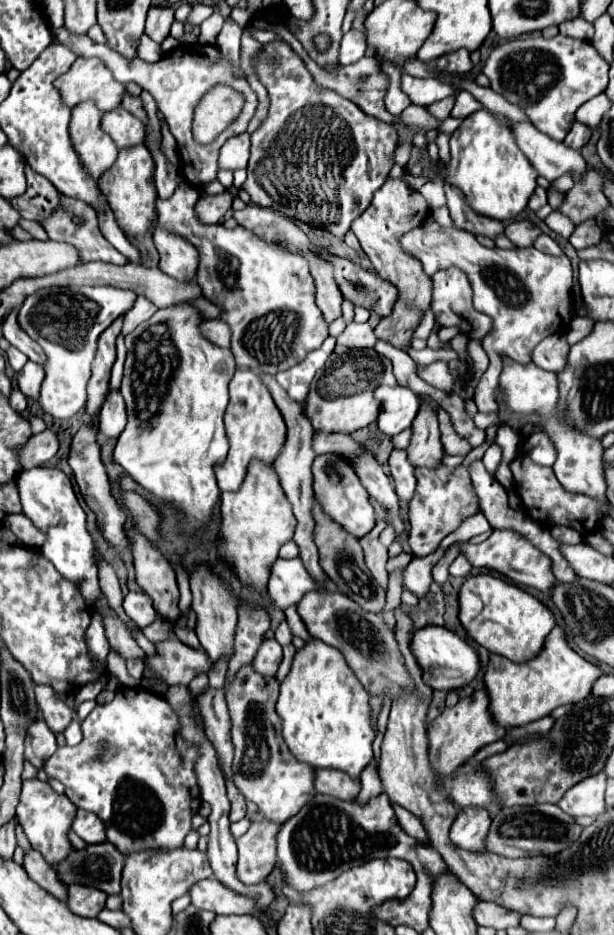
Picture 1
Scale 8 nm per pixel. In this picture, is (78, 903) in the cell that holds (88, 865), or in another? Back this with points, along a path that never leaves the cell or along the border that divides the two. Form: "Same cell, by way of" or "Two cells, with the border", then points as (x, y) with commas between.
Two cells, with the border (68, 887), (72, 885), (81, 885), (84, 887), (88, 886), (93, 887), (94, 889), (102, 890), (102, 893), (107, 893), (108, 895)

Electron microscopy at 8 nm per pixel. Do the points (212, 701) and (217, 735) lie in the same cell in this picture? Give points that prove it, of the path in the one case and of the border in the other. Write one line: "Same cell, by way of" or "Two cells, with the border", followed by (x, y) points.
Same cell, by way of (223, 716)

